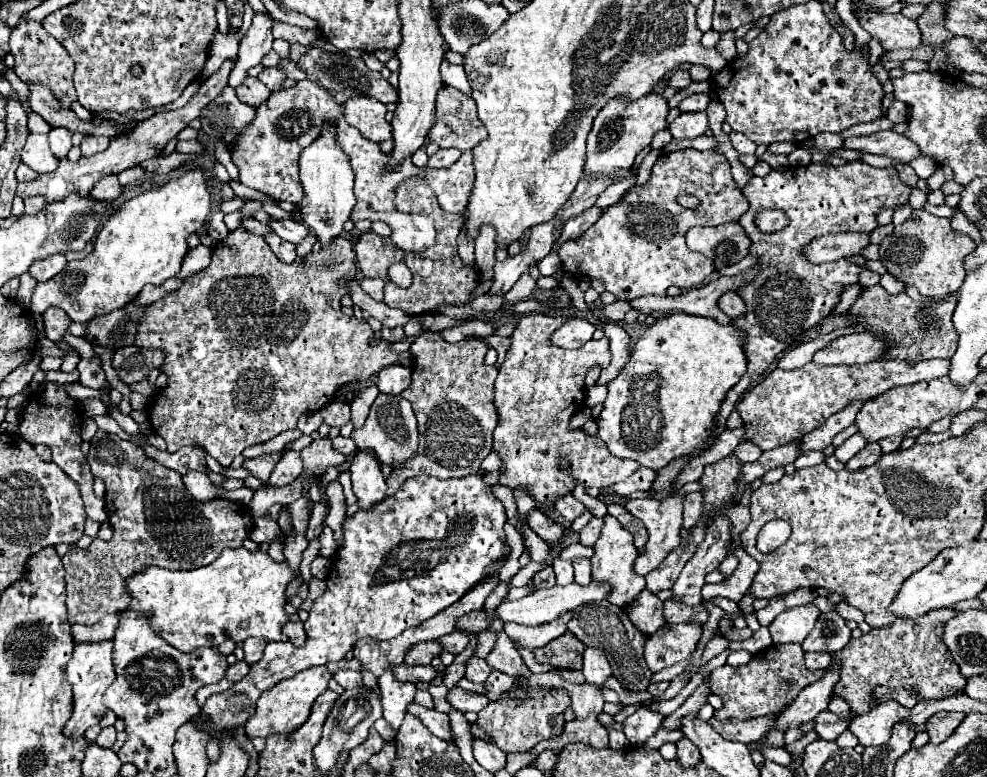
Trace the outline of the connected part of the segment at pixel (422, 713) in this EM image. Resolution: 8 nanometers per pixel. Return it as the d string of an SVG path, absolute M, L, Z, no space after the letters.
M410 703L408 711L410 711L412 715L418 715L418 719L422 719L422 723L426 723L426 727L428 727L436 737L446 739L446 741L454 741L454 733L452 733L452 729L450 729L450 719L448 719L448 715L438 713L438 711L434 711L434 709L424 709L424 707L414 705L414 703Z

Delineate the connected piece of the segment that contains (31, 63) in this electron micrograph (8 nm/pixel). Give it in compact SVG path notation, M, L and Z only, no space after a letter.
M22 17L18 27L10 35L10 49L12 49L10 53L16 57L14 73L22 81L44 83L58 97L62 107L70 107L76 101L76 91L72 85L74 63L72 63L70 55L66 53L66 49L52 35L46 35L46 29L42 27L40 21L32 21L32 19Z

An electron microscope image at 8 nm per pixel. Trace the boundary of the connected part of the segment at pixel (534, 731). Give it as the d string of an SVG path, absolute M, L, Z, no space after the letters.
M518 675L514 687L526 689L526 697L500 697L498 701L488 703L484 711L478 713L476 725L486 729L492 741L504 753L528 753L540 741L562 735L562 727L566 723L564 711L570 707L570 697L566 689L536 689L528 685L524 675Z

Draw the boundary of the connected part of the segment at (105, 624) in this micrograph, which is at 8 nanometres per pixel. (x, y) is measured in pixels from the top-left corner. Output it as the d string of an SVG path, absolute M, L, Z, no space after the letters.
M106 615L92 627L74 625L72 635L74 635L74 641L102 641L102 639L114 637L116 625L118 625L118 615Z

